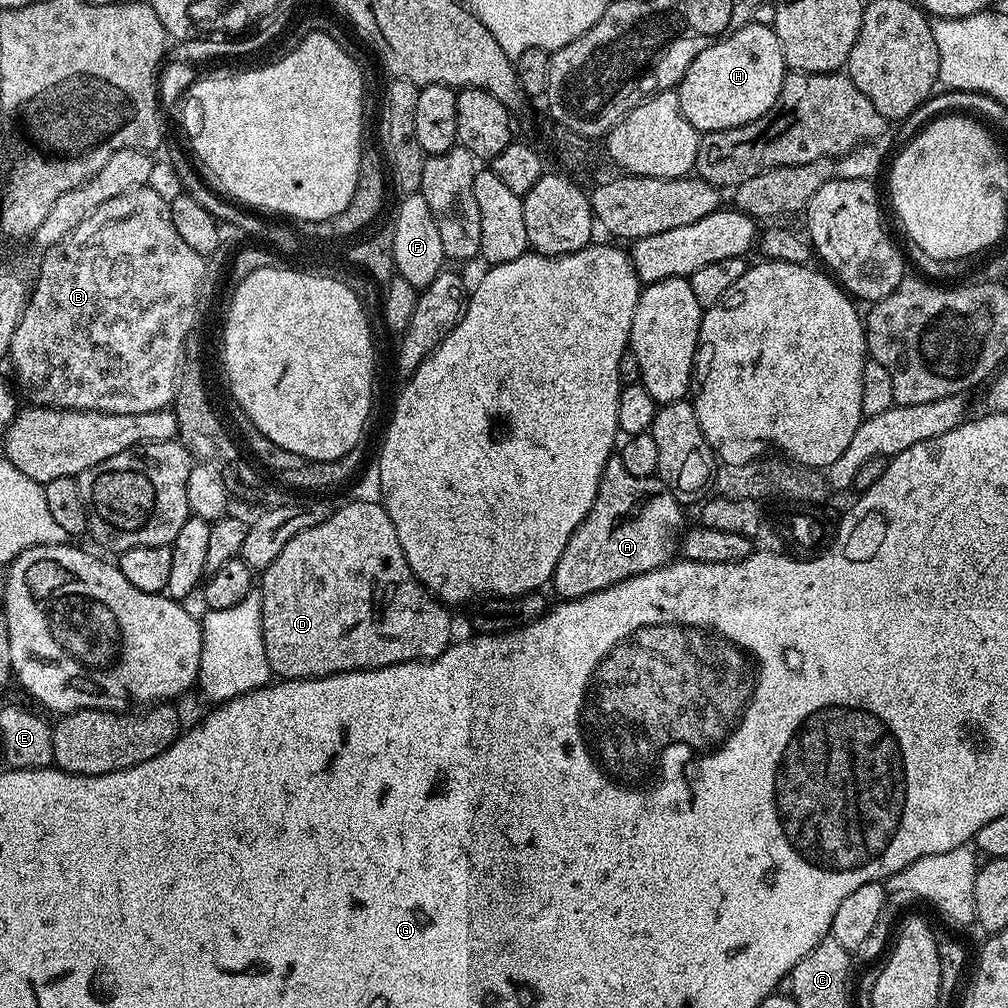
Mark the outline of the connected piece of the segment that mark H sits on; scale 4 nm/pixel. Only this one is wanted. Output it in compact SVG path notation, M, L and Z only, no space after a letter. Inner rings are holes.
M749 22L702 50L678 85L680 109L697 133L730 130L762 118L782 90L786 65L775 27Z

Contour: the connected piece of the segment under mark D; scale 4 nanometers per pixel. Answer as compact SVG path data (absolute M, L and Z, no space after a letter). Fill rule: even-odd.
M356 500L353 504L342 505L337 512L336 509L329 511L328 517L318 522L318 526L310 526L294 534L294 538L290 538L290 542L282 546L282 554L278 554L278 558L274 558L274 562L270 562L270 566L263 569L261 576L264 577L261 580L259 577L258 591L262 598L262 642L266 642L266 658L270 662L273 673L285 680L313 680L315 676L333 676L339 672L405 664L411 660L432 660L453 643L452 616L448 613L451 611L437 600L410 570L402 546L398 542L394 522L390 522L390 514L384 509L383 503Z

